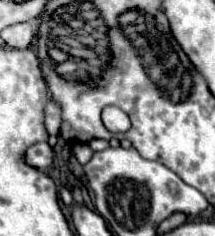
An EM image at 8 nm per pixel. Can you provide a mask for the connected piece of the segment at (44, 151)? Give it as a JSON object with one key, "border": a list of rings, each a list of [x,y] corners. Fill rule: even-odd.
{"border":[[[35,143],[35,145],[31,145],[31,147],[25,151],[23,159],[25,159],[27,165],[43,171],[43,169],[47,169],[47,167],[51,165],[51,161],[53,161],[53,149],[49,147],[49,143]]]}

